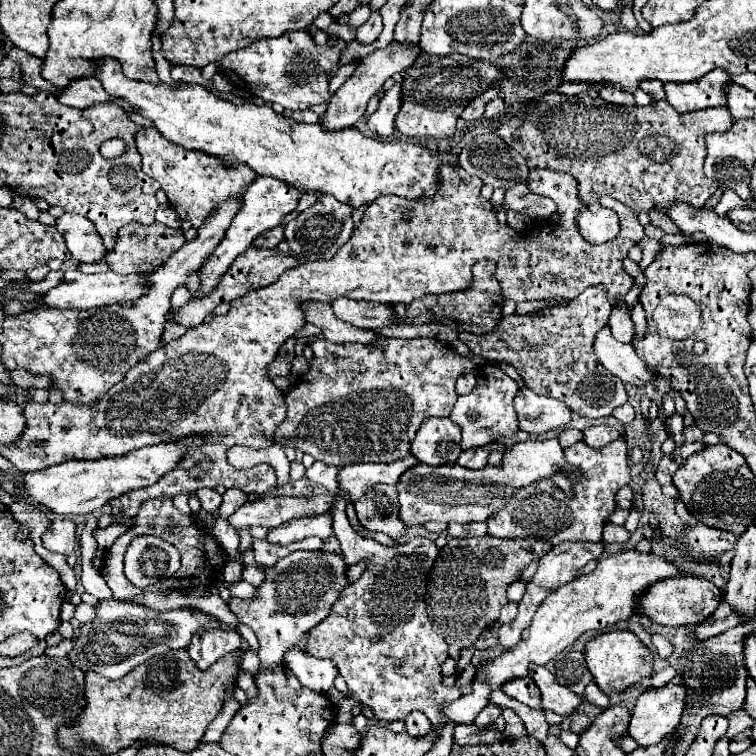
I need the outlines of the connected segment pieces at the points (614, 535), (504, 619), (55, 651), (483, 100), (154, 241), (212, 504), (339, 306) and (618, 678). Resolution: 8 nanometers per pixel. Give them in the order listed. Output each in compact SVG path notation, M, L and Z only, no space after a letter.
M607 523L603 529L603 541L605 543L627 543L631 537L631 533L615 523Z
M510 601L500 611L499 621L502 624L513 622L518 614L517 604Z
M63 639L57 646L46 647L45 654L50 657L66 658L72 648L73 642L69 639Z
M495 85L495 89L489 87L483 95L475 97L475 101L471 101L471 103L465 107L465 111L461 113L461 117L463 117L465 121L477 121L477 119L481 119L483 107L485 107L491 99L495 99L499 93L501 93L501 87L499 87L499 85Z
M153 223L153 225L125 225L119 229L119 241L113 251L107 251L105 261L111 265L111 271L119 275L129 275L129 273L149 273L163 265L167 257L177 251L185 243L185 237L181 229L167 227L163 223Z
M209 487L207 489L199 489L197 497L201 499L201 507L205 511L209 511L209 513L217 511L217 507L221 505L221 495L215 489L209 489Z
M339 297L333 301L333 311L341 321L347 321L355 327L365 329L381 329L397 323L397 315L391 305L375 303L375 301L353 301Z
M605 631L599 633L595 637L591 637L585 643L585 661L587 661L587 669L593 675L593 681L599 685L599 689L607 695L611 693L619 693L629 685L639 683L641 679L649 677L653 673L651 665L653 665L653 657L651 651L637 639L635 633L631 631Z

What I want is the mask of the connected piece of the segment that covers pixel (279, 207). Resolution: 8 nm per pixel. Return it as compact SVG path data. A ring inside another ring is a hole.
M257 177L251 187L247 187L245 191L245 201L243 201L243 209L237 213L237 217L233 219L231 227L225 233L225 239L219 243L219 247L215 249L215 253L211 253L211 257L205 261L205 265L199 269L199 277L201 277L201 289L197 293L197 297L207 295L221 279L221 275L229 269L229 265L239 257L239 253L247 251L253 245L253 239L277 225L281 225L283 217L287 213L291 213L297 203L299 197L303 193L295 193L295 189L291 189L291 185L283 185L279 179L273 177Z

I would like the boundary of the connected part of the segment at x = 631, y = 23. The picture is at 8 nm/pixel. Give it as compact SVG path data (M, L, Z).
M633 5L626 7L620 14L621 25L628 31L634 31L638 27L633 13Z

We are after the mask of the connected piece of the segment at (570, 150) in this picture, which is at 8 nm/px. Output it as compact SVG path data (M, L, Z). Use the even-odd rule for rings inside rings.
M549 91L543 95L543 105L535 105L531 109L531 117L527 117L527 101L521 103L523 117L515 117L515 113L501 121L497 127L499 137L511 145L519 155L527 161L529 169L555 169L555 173L571 173L578 183L578 192L584 207L577 217L579 231L589 243L605 243L619 233L619 217L615 211L599 205L603 195L609 195L627 207L639 211L659 211L667 213L667 205L671 201L687 201L687 205L703 207L705 201L717 191L719 185L707 179L703 173L703 159L707 155L703 137L715 131L727 131L733 125L727 107L713 107L691 113L677 113L667 101L657 101L647 107L619 107L603 101L599 95L587 93L587 101L581 97L563 97L563 93Z

